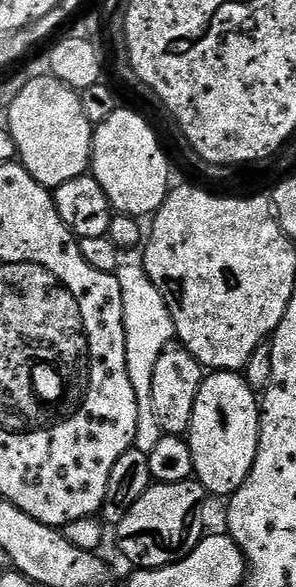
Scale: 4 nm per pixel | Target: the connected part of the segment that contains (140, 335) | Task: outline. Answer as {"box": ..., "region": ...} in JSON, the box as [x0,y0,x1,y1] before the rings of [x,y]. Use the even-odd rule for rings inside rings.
{"box":[116,264,175,453],"region":[[[141,264],[118,266],[116,274],[120,283],[120,295],[124,299],[124,331],[126,332],[126,354],[128,355],[128,379],[132,379],[132,387],[136,391],[138,404],[138,430],[135,446],[140,451],[150,453],[156,443],[164,435],[156,415],[152,411],[152,374],[156,362],[160,360],[160,351],[175,340],[174,320],[168,311],[168,303],[164,303],[164,295],[156,291],[156,283],[148,279],[145,268]]]}

